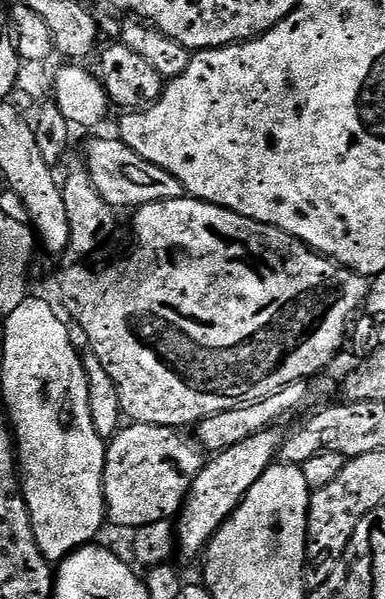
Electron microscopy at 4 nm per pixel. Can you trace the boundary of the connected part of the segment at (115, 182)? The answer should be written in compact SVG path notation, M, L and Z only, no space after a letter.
M119 138L90 142L87 171L101 197L118 210L124 208L136 210L142 204L158 204L161 200L179 200L186 195L184 186L175 174L163 170L163 166L155 166L155 162L147 162L147 158L135 154L135 150L128 148Z

